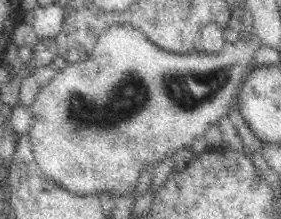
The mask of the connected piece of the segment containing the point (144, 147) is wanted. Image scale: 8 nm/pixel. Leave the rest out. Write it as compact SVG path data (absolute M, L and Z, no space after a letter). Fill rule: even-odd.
M115 25L109 27L99 38L92 50L92 53L83 60L76 63L67 63L64 69L57 71L52 79L42 84L38 93L35 95L30 104L30 112L32 112L32 125L28 129L28 142L30 142L30 149L34 154L34 160L38 164L38 168L46 178L58 185L62 186L66 191L78 195L98 195L102 191L109 191L112 195L118 197L124 195L129 190L136 186L140 173L144 171L144 167L148 165L158 165L158 163L173 155L178 149L190 148L194 139L202 138L206 129L210 125L217 125L220 117L226 115L231 106L234 106L237 93L242 83L248 78L252 71L252 67L248 63L252 61L259 46L262 45L259 37L254 33L251 39L244 41L244 39L236 39L223 45L222 51L214 55L208 55L204 52L200 54L178 55L175 53L166 53L162 49L158 49L156 45L152 45L142 31L128 27L128 25Z

